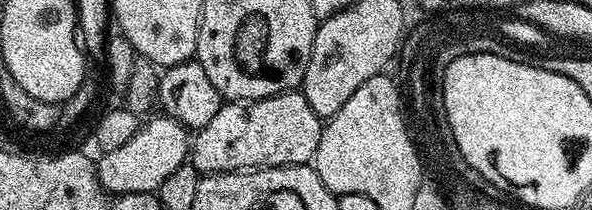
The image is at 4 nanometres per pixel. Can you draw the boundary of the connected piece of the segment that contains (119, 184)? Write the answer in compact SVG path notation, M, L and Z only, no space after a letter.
M151 116L146 119L140 125L138 132L133 136L133 140L128 140L127 143L121 144L121 148L113 148L112 150L106 151L102 155L103 159L98 159L97 169L99 172L99 179L101 184L107 190L109 194L128 194L129 192L155 192L158 191L161 184L165 184L165 180L169 180L169 176L173 176L173 172L177 172L177 168L181 168L185 165L189 158L189 131L186 126L182 126L176 118L170 118L168 116L160 116L161 118L155 118Z

